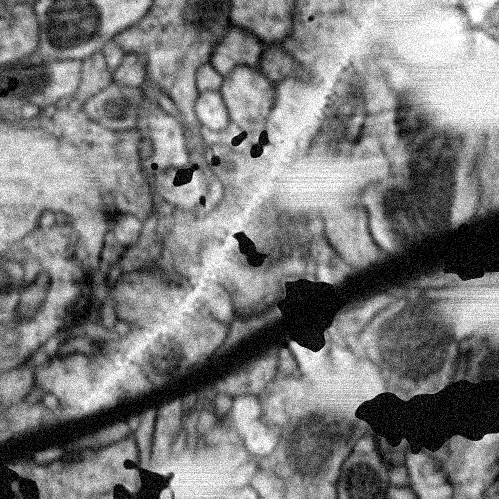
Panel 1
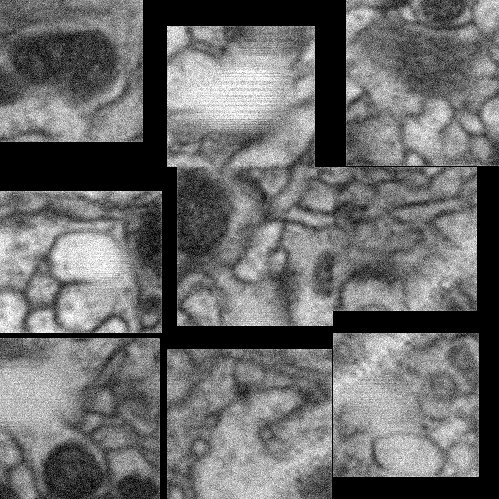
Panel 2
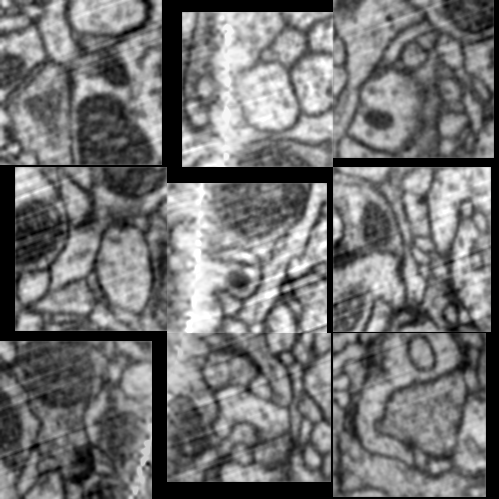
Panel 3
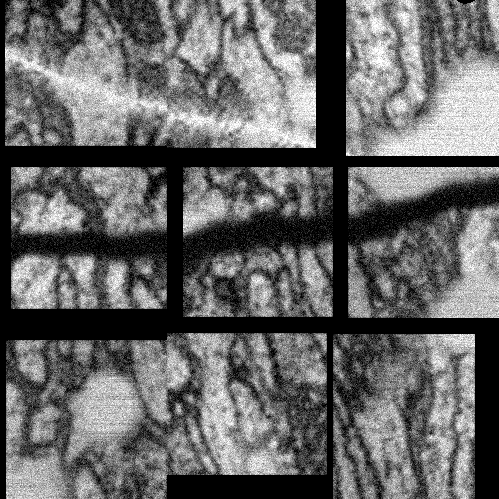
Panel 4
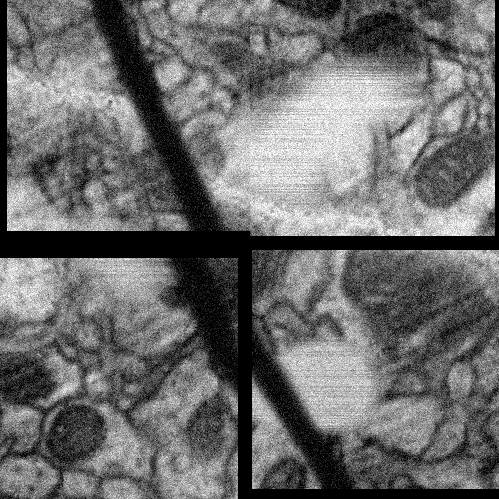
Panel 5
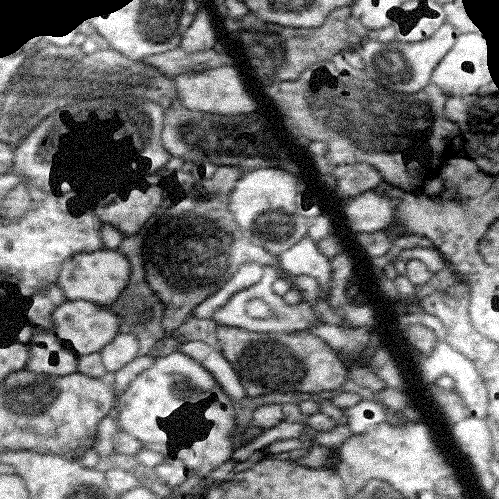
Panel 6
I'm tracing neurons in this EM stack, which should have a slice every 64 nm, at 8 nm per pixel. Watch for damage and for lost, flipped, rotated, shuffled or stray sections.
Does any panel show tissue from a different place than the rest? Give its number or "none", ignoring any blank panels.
4

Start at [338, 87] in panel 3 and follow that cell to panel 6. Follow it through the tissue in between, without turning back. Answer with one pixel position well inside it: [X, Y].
[117, 355]

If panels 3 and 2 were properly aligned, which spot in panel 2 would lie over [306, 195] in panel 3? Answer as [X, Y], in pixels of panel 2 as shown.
[206, 259]

